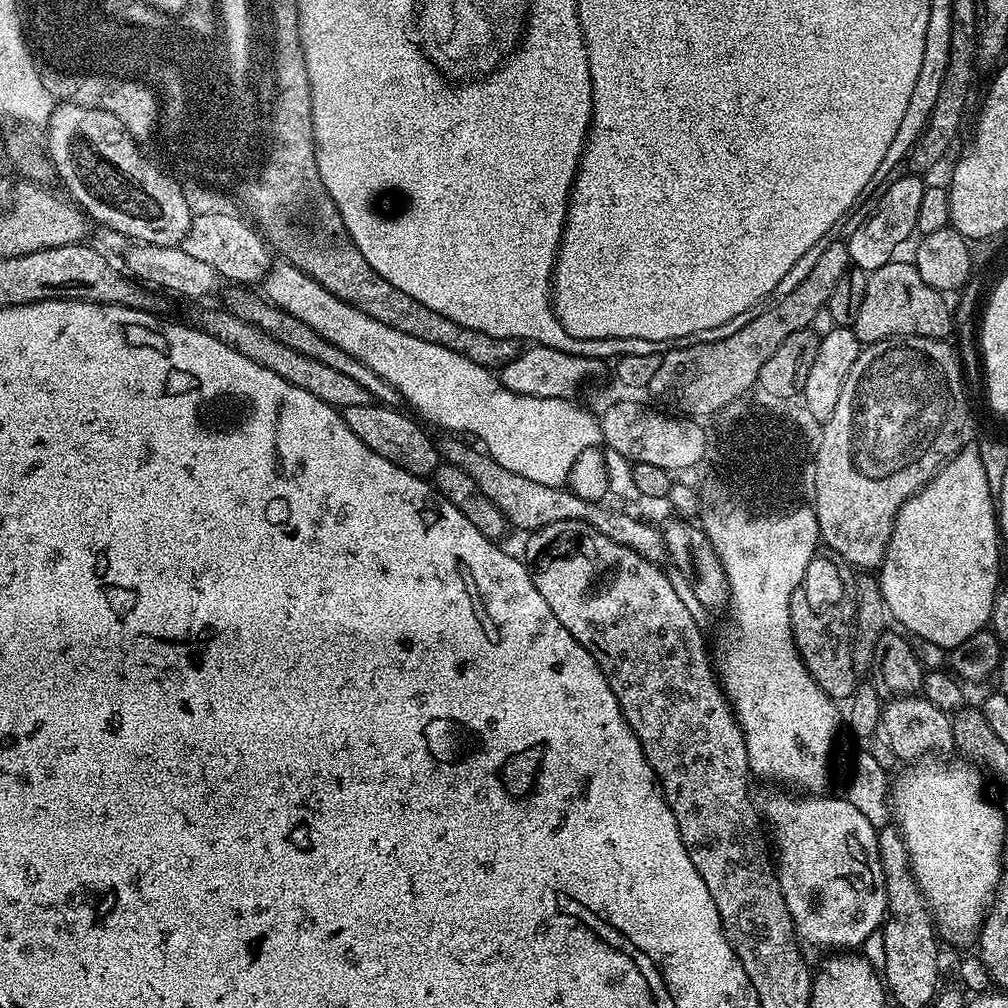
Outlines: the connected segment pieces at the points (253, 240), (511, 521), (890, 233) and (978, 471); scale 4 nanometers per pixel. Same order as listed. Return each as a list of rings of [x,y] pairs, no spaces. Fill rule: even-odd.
[[[204,212],[201,216],[200,213],[193,215],[190,230],[186,230],[182,246],[186,254],[214,266],[214,270],[218,270],[218,274],[225,281],[233,280],[233,285],[236,286],[259,285],[270,271],[270,248],[265,237],[247,219],[245,220],[232,212]]]
[[[456,434],[442,436],[444,437],[439,437],[438,440],[441,457],[447,463],[458,466],[458,470],[466,470],[466,474],[474,478],[474,484],[478,486],[480,492],[502,510],[505,521],[513,529],[534,533],[539,528],[545,528],[554,522],[581,520],[590,525],[592,531],[606,534],[606,538],[642,554],[648,561],[659,563],[665,557],[664,540],[656,526],[653,527],[628,512],[619,512],[616,508],[603,508],[605,506],[603,503],[580,498],[567,487],[542,486],[542,482],[534,482],[534,478],[522,478],[522,474],[514,474],[514,470],[498,466],[496,459],[479,447],[471,448],[467,444],[469,443],[467,439]]]
[[[900,176],[889,179],[880,201],[872,208],[872,213],[846,236],[848,246],[848,259],[857,268],[861,268],[867,274],[889,264],[897,255],[900,243],[908,235],[917,231],[916,219],[919,206],[922,203],[925,181],[920,181],[916,176]],[[897,178],[897,180],[896,180]]]
[[[965,446],[926,487],[914,493],[898,510],[884,561],[878,569],[882,598],[889,617],[895,623],[897,620],[905,633],[934,642],[945,650],[953,650],[974,634],[987,629],[996,594],[1002,584],[1000,547],[998,508],[990,482],[986,482],[979,447]]]

